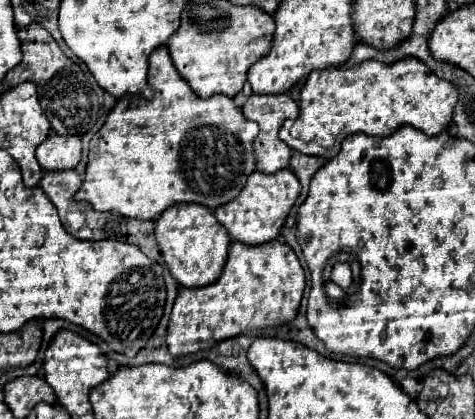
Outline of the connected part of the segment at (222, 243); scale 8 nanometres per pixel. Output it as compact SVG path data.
M175 204L155 220L155 238L173 278L185 288L213 284L225 266L231 238L209 208L201 204Z

